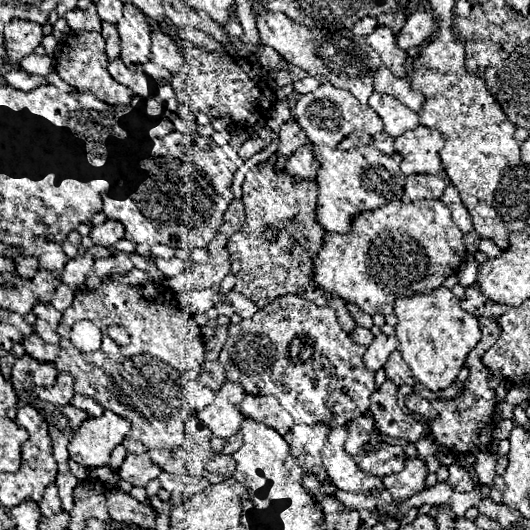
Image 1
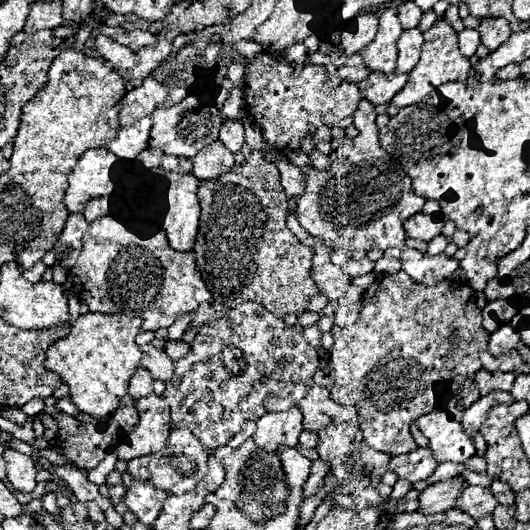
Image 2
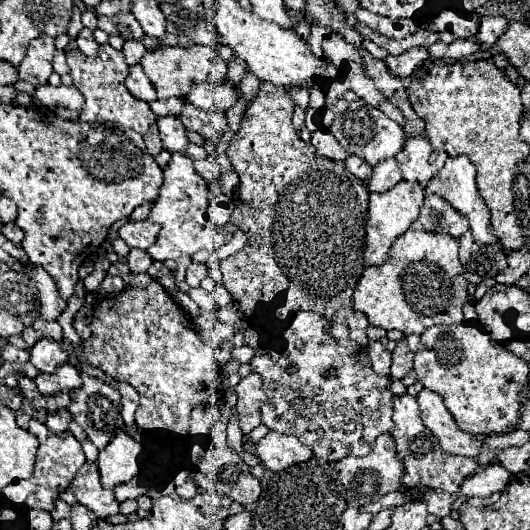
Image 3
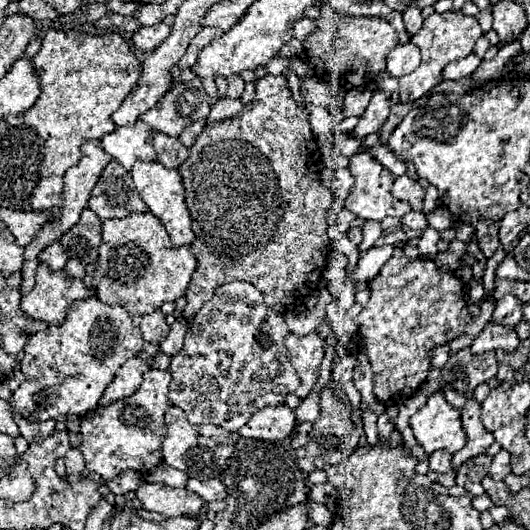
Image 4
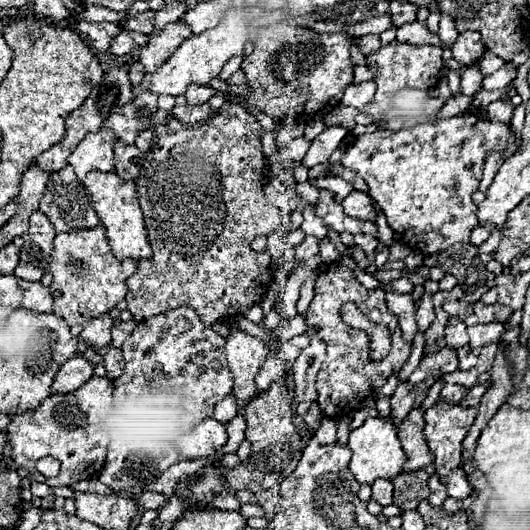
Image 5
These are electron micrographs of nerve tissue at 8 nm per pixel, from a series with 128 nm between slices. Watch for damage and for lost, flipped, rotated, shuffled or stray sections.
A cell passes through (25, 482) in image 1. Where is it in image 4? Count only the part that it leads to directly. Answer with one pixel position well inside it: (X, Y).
(504, 412)

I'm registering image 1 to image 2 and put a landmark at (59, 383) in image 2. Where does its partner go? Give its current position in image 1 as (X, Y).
(478, 363)

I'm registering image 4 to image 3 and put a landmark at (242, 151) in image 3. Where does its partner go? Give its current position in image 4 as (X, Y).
(304, 119)

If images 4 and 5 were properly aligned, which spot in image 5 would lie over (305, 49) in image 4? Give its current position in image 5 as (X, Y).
(264, 63)

